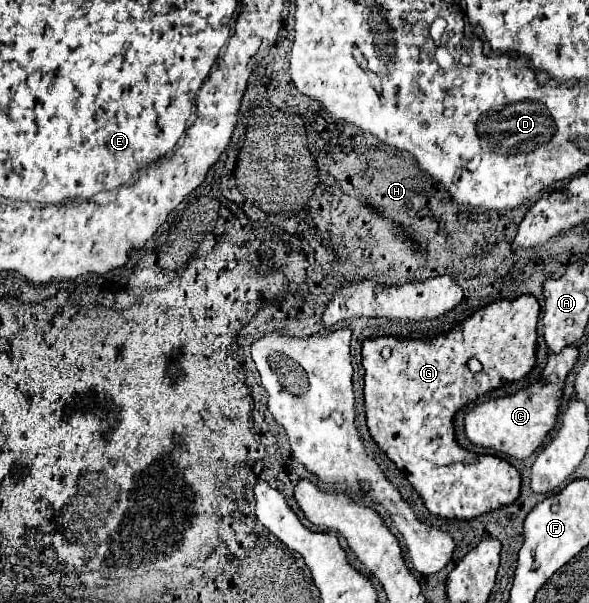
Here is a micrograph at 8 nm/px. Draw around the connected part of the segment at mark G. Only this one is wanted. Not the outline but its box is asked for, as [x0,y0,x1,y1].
[363,296,539,520]

